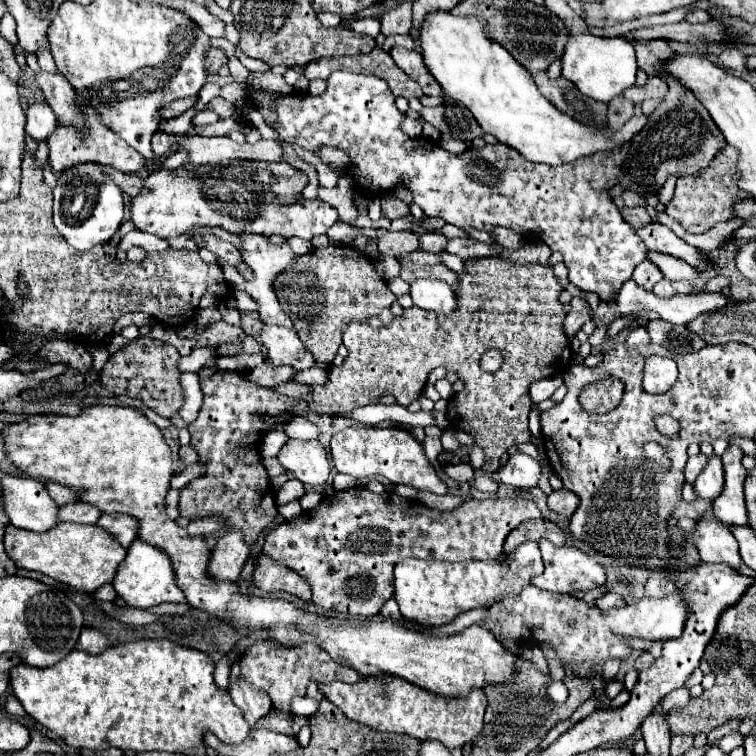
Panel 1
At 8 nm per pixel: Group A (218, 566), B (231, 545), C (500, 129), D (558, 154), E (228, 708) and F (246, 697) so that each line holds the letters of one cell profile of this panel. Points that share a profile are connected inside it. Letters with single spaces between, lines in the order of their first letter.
A B
C D
E
F

